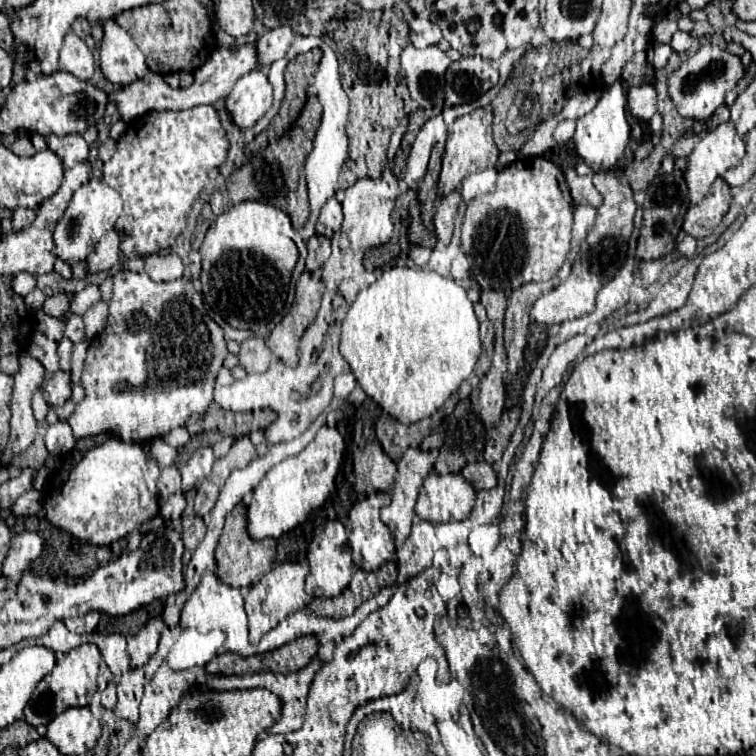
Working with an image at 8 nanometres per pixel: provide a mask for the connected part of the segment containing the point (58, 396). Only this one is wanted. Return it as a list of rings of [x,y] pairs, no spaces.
[[[58,371],[54,373],[46,383],[44,383],[44,401],[50,407],[60,407],[64,405],[70,395],[72,395],[72,385],[70,385],[70,373]]]

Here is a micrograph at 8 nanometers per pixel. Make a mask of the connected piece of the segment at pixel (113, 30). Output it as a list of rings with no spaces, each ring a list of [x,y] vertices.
[[[114,21],[104,23],[104,39],[100,45],[100,69],[108,81],[122,87],[132,85],[148,75],[144,55],[136,47],[134,39]]]

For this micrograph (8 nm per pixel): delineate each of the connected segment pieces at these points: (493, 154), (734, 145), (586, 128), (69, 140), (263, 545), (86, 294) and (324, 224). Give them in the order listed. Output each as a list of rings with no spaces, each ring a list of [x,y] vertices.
[[[476,109],[468,115],[458,117],[452,123],[452,129],[448,133],[448,141],[446,141],[446,151],[442,157],[442,173],[440,173],[440,189],[444,193],[454,191],[460,181],[470,173],[470,165],[474,163],[474,167],[494,167],[496,159],[498,159],[500,151],[496,149],[494,141],[492,141],[492,115],[484,109]]]
[[[722,123],[716,129],[710,129],[700,143],[694,147],[694,151],[688,155],[686,161],[686,185],[688,185],[688,199],[692,205],[700,203],[704,199],[704,195],[710,191],[712,183],[716,181],[716,177],[720,177],[724,171],[736,167],[744,157],[744,141],[736,135],[736,129],[732,127],[732,123]]]
[[[616,81],[608,91],[604,91],[598,105],[588,115],[578,119],[578,127],[574,133],[574,149],[594,171],[610,171],[624,155],[628,139],[630,123],[626,119],[626,95],[620,81]]]
[[[48,135],[46,143],[50,151],[56,151],[56,155],[60,155],[64,167],[74,167],[76,163],[88,157],[88,143],[82,139],[82,135],[68,135],[68,137]]]
[[[238,503],[232,513],[228,513],[226,517],[226,525],[224,525],[224,531],[222,531],[222,537],[218,541],[218,547],[216,547],[216,575],[218,579],[224,583],[224,585],[230,585],[230,587],[252,587],[260,581],[262,575],[266,575],[270,569],[272,569],[272,557],[274,557],[274,549],[270,547],[270,543],[276,543],[276,541],[252,541],[248,537],[248,531],[246,531],[246,507],[244,503]]]
[[[88,285],[86,289],[82,289],[80,293],[76,293],[70,301],[68,313],[64,313],[62,321],[66,323],[72,315],[84,315],[88,307],[92,307],[96,301],[100,301],[100,289],[96,285]]]
[[[332,197],[320,211],[316,233],[324,237],[332,237],[340,229],[340,225],[342,225],[342,205],[336,197]]]

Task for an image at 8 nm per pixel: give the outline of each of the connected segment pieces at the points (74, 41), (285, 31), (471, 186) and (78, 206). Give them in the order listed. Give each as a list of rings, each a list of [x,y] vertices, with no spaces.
[[[68,33],[64,39],[64,47],[60,51],[60,69],[72,73],[82,81],[92,81],[94,55],[86,47],[86,43],[74,33]]]
[[[276,27],[272,31],[266,31],[256,41],[256,55],[260,55],[258,69],[270,67],[276,59],[282,59],[288,51],[288,47],[294,41],[294,33],[290,27]]]
[[[484,169],[484,171],[478,171],[478,173],[472,173],[468,175],[464,181],[462,181],[462,199],[464,201],[470,201],[472,197],[480,195],[480,193],[488,193],[494,189],[494,181],[496,181],[496,169]]]
[[[92,179],[86,185],[82,185],[72,201],[68,203],[68,209],[64,213],[64,217],[58,221],[56,229],[54,229],[54,257],[66,259],[66,255],[70,255],[72,263],[82,261],[86,255],[90,255],[92,245],[100,241],[100,237],[115,229],[116,219],[122,215],[122,199],[120,193],[114,187],[108,187],[102,179]]]

